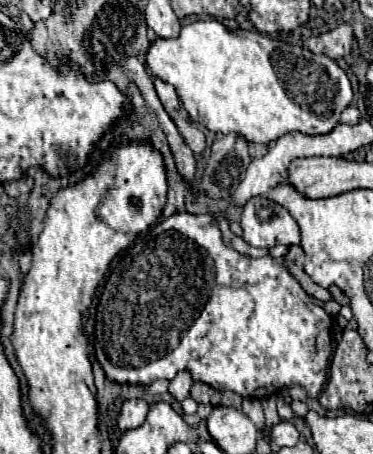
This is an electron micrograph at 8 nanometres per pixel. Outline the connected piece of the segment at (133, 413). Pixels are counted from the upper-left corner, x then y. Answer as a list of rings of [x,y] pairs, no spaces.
[[[129,399],[129,401],[123,403],[121,415],[117,419],[117,425],[119,425],[121,431],[135,429],[145,421],[147,413],[149,413],[149,405],[143,399]]]

